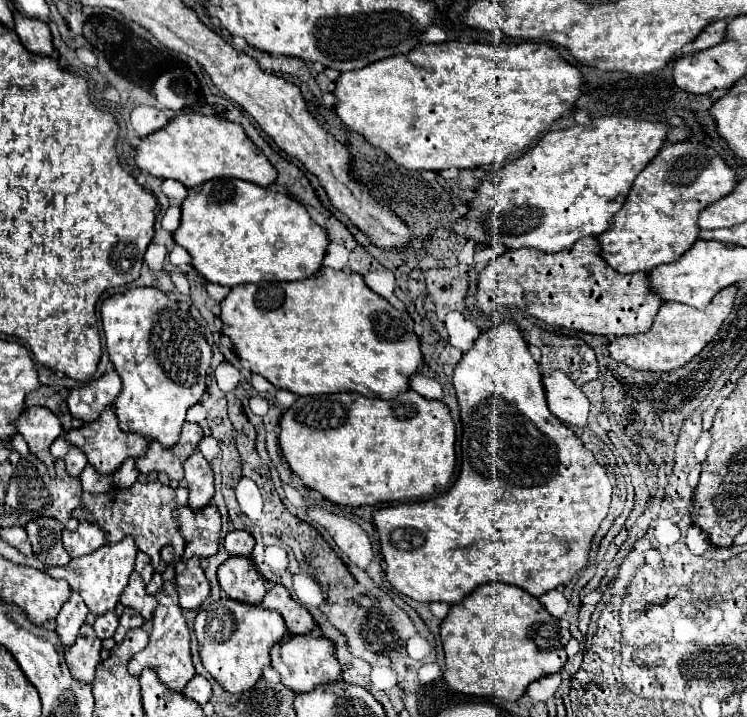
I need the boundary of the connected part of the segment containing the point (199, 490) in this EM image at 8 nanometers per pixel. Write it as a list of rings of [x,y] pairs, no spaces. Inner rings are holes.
[[[196,450],[192,456],[184,460],[184,472],[188,482],[188,492],[190,492],[188,506],[192,510],[200,510],[214,496],[214,472],[208,460],[200,454],[200,450]]]

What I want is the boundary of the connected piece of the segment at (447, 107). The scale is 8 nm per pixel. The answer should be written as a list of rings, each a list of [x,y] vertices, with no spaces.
[[[442,42],[442,44],[420,44],[410,52],[410,56],[390,56],[390,60],[380,60],[378,64],[370,64],[370,68],[354,70],[354,72],[342,72],[340,78],[334,84],[334,96],[338,98],[338,104],[334,106],[336,114],[342,118],[346,126],[360,132],[372,146],[384,150],[396,164],[408,168],[408,170],[448,170],[452,166],[464,170],[464,168],[480,168],[496,162],[504,162],[510,156],[522,154],[538,136],[550,130],[550,124],[554,124],[564,114],[572,112],[576,100],[582,94],[584,74],[566,62],[554,46],[546,42],[518,42],[518,44],[480,44],[480,42]]]

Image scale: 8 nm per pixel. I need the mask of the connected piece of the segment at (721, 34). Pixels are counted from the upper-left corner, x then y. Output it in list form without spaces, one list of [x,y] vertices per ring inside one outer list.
[[[718,20],[710,26],[704,28],[702,36],[698,36],[698,40],[692,42],[694,50],[706,50],[706,48],[714,48],[718,44],[722,44],[726,40],[726,22]]]

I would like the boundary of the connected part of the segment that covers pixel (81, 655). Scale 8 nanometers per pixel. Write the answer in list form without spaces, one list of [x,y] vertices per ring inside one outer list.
[[[84,624],[76,636],[76,642],[66,648],[66,662],[70,664],[70,672],[82,682],[92,682],[94,670],[100,662],[100,650],[100,638],[96,636],[94,628]]]

